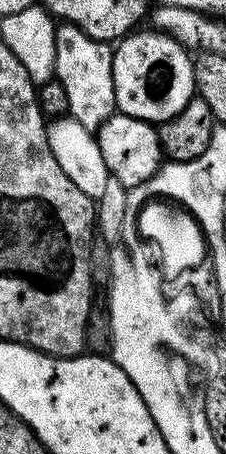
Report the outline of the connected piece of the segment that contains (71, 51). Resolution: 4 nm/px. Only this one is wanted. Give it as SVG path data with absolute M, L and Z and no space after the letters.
M68 22L56 25L57 45L55 46L56 83L61 83L65 91L65 104L69 107L68 115L78 120L84 128L96 130L109 116L114 115L117 103L115 102L115 86L113 85L113 54L110 45L103 40L91 38L82 28Z

